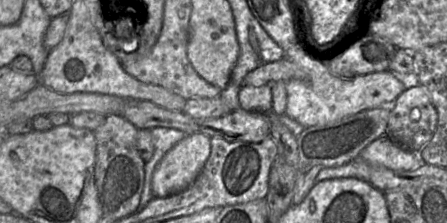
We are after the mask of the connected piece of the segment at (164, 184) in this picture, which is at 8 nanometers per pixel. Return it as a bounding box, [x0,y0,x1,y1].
[152,133,210,197]

